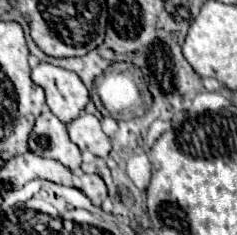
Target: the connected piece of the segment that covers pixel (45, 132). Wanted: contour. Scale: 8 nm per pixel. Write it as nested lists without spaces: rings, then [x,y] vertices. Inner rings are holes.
[[[45,108],[35,122],[29,138],[29,150],[43,158],[55,158],[73,172],[81,166],[79,148],[69,140],[65,124],[49,108]]]

